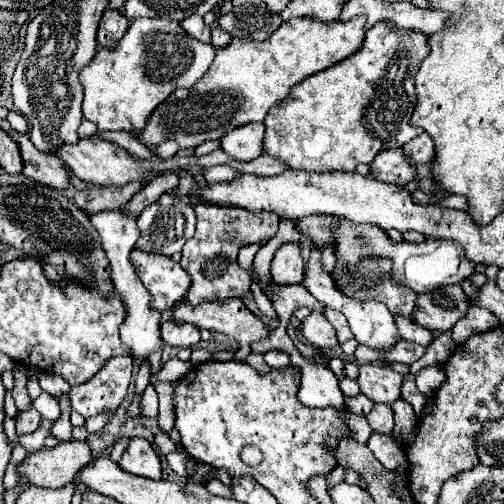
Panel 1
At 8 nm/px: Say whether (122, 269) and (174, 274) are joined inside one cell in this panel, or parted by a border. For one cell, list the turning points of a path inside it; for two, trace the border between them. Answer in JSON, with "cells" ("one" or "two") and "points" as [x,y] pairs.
{"cells":"two","points":[[135,248],[131,252],[131,262],[142,283],[151,293],[152,307],[161,311]]}

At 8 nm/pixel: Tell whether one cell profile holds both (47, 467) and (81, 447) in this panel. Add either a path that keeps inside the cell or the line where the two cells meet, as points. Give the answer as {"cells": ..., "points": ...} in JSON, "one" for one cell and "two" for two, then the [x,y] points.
{"cells":"one","points":[[64,451]]}

